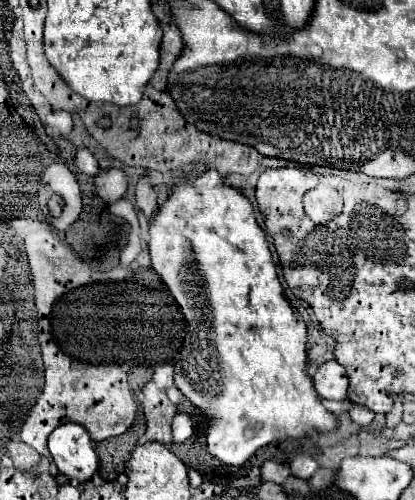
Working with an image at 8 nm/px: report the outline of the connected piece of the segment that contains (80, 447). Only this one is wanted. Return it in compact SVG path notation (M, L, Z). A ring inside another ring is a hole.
M61 424L49 436L49 452L61 474L79 482L91 480L99 458L87 430L79 424Z

